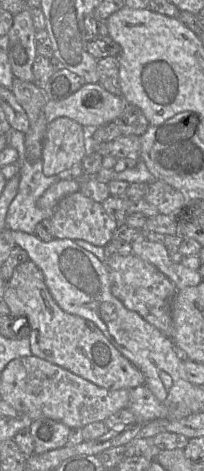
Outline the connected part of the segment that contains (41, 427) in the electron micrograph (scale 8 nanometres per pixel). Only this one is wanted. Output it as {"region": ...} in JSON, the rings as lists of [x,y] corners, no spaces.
{"region":[[[47,418],[33,420],[29,431],[34,442],[34,453],[42,454],[66,446],[70,429],[61,422]]]}

